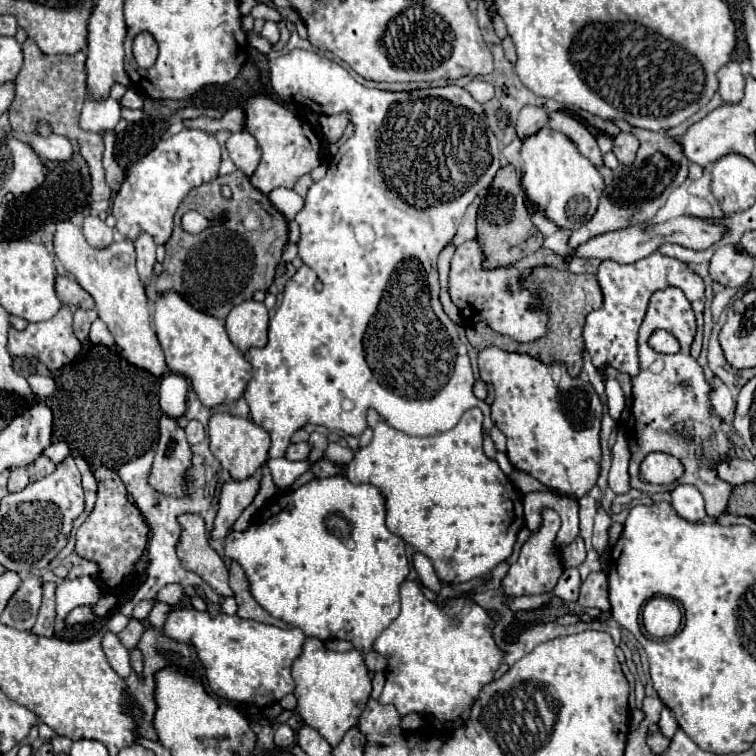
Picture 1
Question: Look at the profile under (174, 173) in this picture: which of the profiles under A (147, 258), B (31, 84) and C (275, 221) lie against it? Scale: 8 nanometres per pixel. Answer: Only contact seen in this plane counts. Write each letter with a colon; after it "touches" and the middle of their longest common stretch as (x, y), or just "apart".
A: touches (149, 235)
B: touches (111, 202)
C: touches (174, 215)

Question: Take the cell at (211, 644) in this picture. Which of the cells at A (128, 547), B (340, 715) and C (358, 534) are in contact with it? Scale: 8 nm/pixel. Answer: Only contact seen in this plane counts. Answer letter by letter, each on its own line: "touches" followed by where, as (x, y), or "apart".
A: apart
B: touches (292, 663)
C: touches (300, 630)

